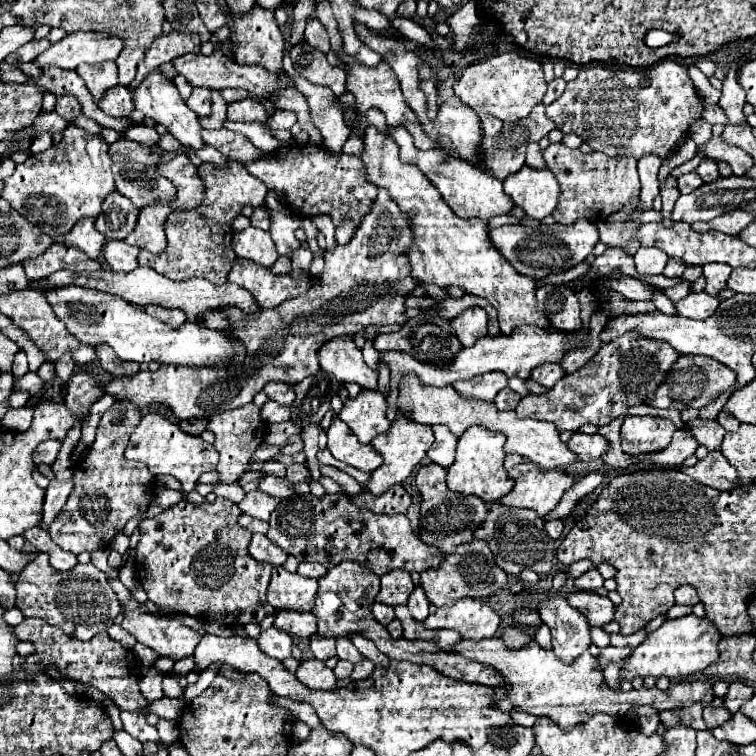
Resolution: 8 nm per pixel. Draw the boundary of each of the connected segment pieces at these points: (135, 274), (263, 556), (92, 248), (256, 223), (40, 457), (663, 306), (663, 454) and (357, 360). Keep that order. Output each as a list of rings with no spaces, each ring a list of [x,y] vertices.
[[[138,266],[132,272],[112,272],[112,270],[96,270],[96,272],[66,272],[66,270],[58,270],[52,276],[44,278],[44,280],[36,280],[30,282],[28,288],[36,290],[36,292],[48,292],[52,288],[60,288],[60,286],[82,286],[82,288],[94,288],[100,292],[108,292],[114,294],[118,298],[124,298],[126,302],[134,304],[134,306],[146,306],[146,304],[158,304],[164,308],[178,308],[178,310],[186,310],[188,318],[198,318],[200,314],[204,314],[210,308],[220,308],[220,306],[238,306],[240,310],[252,314],[254,310],[258,310],[254,298],[250,296],[248,290],[244,290],[242,286],[234,286],[230,282],[222,284],[222,286],[214,286],[202,278],[192,278],[192,280],[184,280],[184,282],[174,282],[166,276],[162,276],[160,272],[156,272],[150,266]]]
[[[254,534],[252,536],[252,540],[250,540],[250,546],[248,546],[248,552],[250,552],[250,556],[254,558],[254,560],[258,560],[258,562],[268,562],[268,564],[272,564],[272,566],[282,566],[284,562],[286,562],[286,558],[288,558],[288,554],[282,550],[282,548],[278,548],[276,544],[272,544],[266,536],[262,536],[262,534]]]
[[[80,218],[74,228],[62,236],[52,236],[54,242],[66,244],[66,246],[76,246],[80,248],[88,258],[98,258],[102,252],[104,236],[94,228],[94,218]]]
[[[266,206],[254,208],[250,220],[252,220],[252,226],[254,226],[254,228],[260,228],[260,230],[270,230],[270,226],[272,226],[270,210],[266,210]]]
[[[46,440],[46,442],[42,442],[36,450],[34,450],[34,454],[32,454],[32,458],[34,458],[34,462],[36,464],[40,464],[40,462],[44,462],[44,464],[54,464],[54,460],[56,460],[56,456],[60,451],[62,442],[59,440]]]
[[[658,294],[658,298],[654,298],[652,302],[654,302],[654,306],[656,306],[662,314],[678,314],[674,302],[672,302],[666,294]]]
[[[684,428],[676,430],[672,436],[672,442],[666,450],[654,452],[654,454],[638,454],[636,458],[642,462],[654,462],[654,464],[664,464],[664,466],[680,466],[688,456],[692,456],[698,448],[698,442],[686,432]]]
[[[338,336],[322,344],[318,360],[322,370],[334,374],[340,382],[356,382],[362,388],[376,388],[378,372],[372,372],[366,366],[352,336]]]

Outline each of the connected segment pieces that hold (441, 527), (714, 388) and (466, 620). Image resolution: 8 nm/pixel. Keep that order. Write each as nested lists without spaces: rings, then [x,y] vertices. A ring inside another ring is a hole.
[[[436,464],[422,466],[416,474],[416,486],[422,494],[422,518],[420,518],[420,540],[428,546],[434,546],[442,552],[454,550],[458,544],[470,542],[474,538],[474,530],[486,520],[488,504],[484,504],[476,496],[466,496],[460,492],[452,492],[446,486],[446,470]]]
[[[686,354],[674,362],[674,366],[670,368],[670,374],[666,376],[664,384],[658,388],[656,398],[652,398],[650,404],[656,408],[676,408],[676,410],[704,408],[710,402],[714,402],[722,392],[730,390],[734,382],[736,382],[736,374],[728,366],[722,366],[714,358]]]
[[[464,598],[450,610],[434,610],[426,620],[426,628],[448,628],[456,630],[466,640],[482,640],[496,636],[500,616],[484,602]]]

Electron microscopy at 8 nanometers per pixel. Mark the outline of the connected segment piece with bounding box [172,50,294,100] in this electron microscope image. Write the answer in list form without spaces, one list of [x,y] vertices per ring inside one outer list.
[[[216,50],[210,56],[204,54],[184,54],[180,58],[172,60],[176,72],[180,76],[184,76],[192,86],[206,86],[206,88],[214,88],[214,90],[224,90],[224,88],[244,88],[248,90],[252,96],[256,98],[266,98],[270,100],[270,94],[286,84],[294,84],[290,78],[280,78],[276,74],[270,74],[268,70],[262,70],[260,66],[238,66],[230,56],[226,56],[224,52]]]

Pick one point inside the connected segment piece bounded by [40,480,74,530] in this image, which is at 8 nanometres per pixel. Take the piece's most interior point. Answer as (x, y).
(56, 494)

